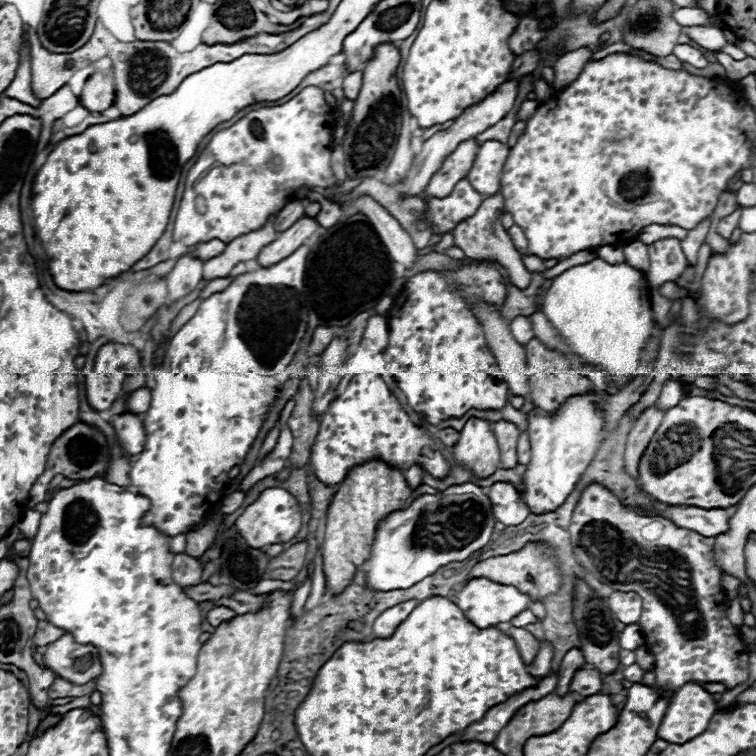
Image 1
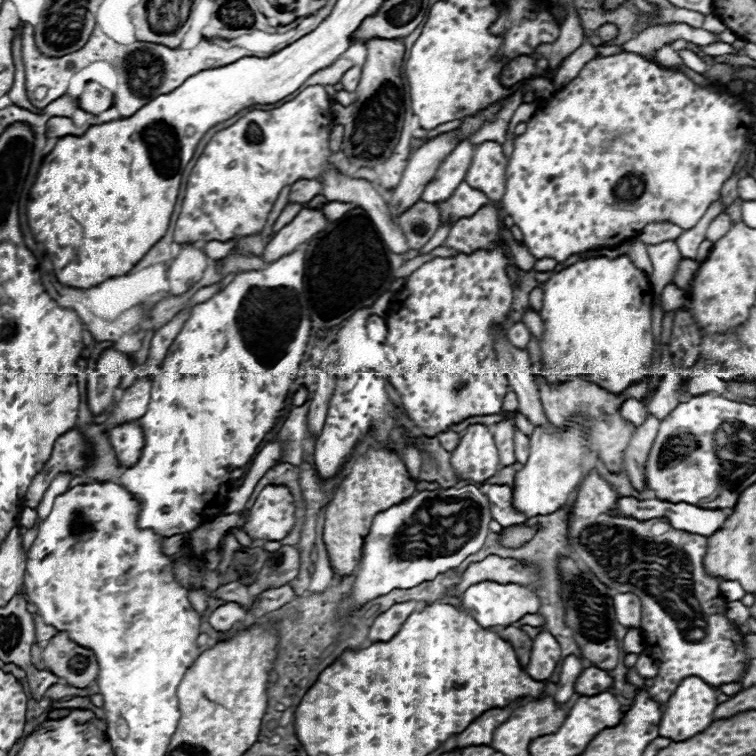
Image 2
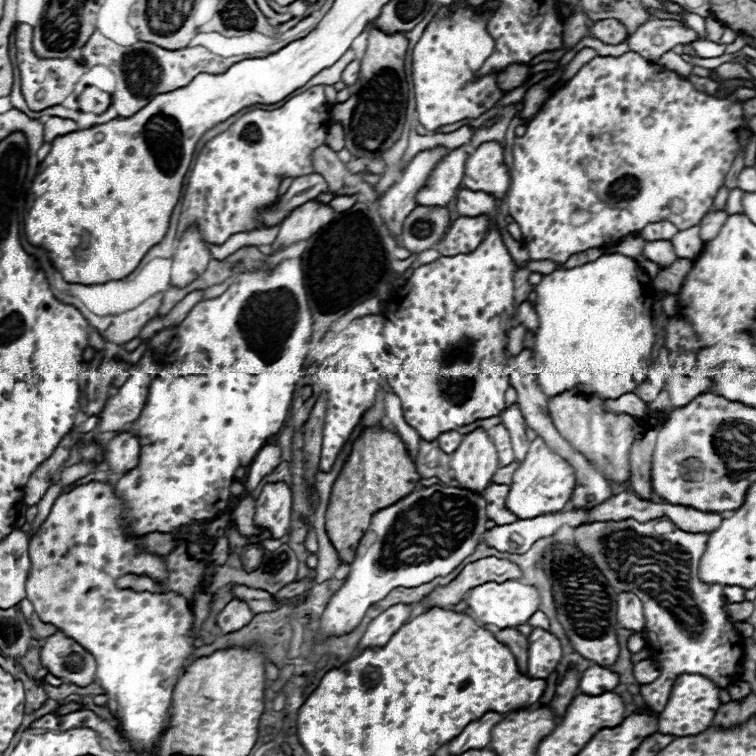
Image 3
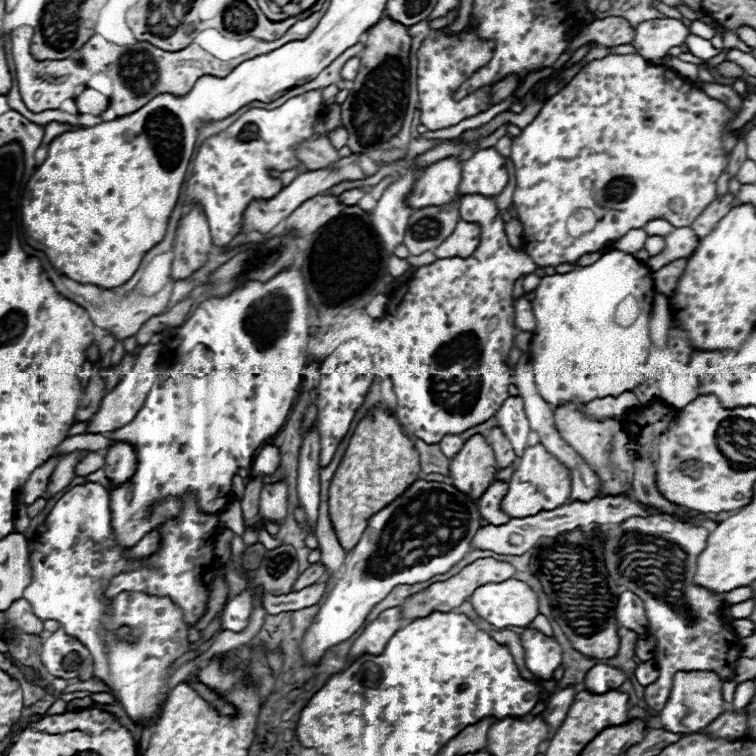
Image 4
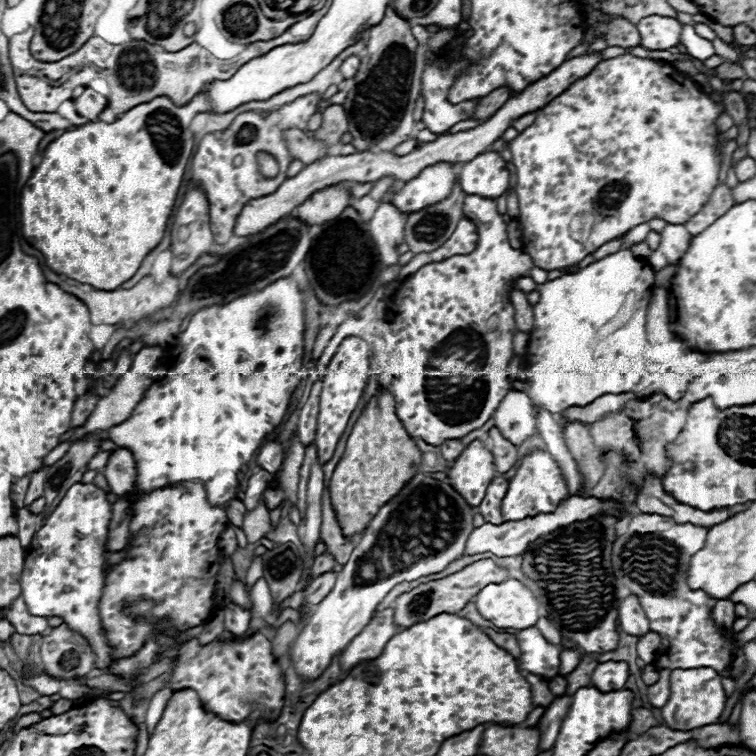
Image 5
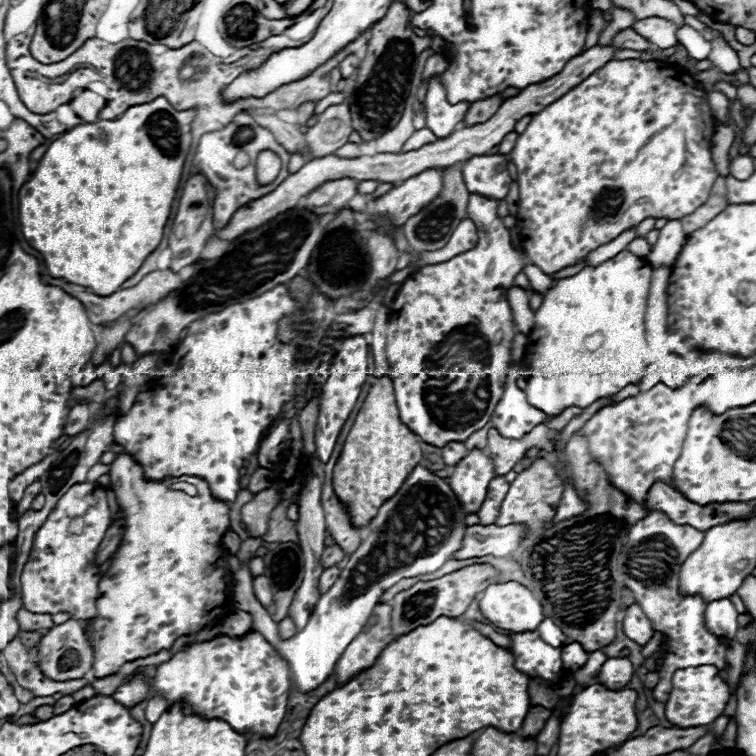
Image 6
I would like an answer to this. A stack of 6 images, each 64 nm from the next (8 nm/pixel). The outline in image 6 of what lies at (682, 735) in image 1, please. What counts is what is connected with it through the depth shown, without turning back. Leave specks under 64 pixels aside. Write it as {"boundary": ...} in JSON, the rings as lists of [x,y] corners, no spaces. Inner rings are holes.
{"boundary":[[[698,666],[698,668],[682,668],[676,670],[672,676],[672,692],[666,702],[666,718],[676,728],[690,728],[690,726],[706,726],[712,724],[722,712],[730,698],[728,684],[720,678],[716,666]]]}

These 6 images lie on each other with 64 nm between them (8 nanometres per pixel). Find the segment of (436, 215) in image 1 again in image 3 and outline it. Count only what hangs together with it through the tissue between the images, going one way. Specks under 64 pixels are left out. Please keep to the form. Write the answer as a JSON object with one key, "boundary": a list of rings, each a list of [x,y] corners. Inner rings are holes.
{"boundary":[[[460,190],[456,194],[456,212],[460,216],[480,216],[486,214],[490,218],[490,230],[482,244],[464,256],[442,256],[432,264],[420,266],[412,272],[408,282],[390,294],[384,306],[384,342],[390,356],[390,374],[388,384],[394,394],[402,402],[402,412],[406,424],[410,424],[422,440],[436,440],[440,434],[466,426],[480,418],[498,416],[504,406],[504,394],[510,386],[510,376],[504,368],[508,332],[514,324],[514,302],[512,302],[512,280],[514,272],[520,268],[528,268],[530,272],[552,274],[556,264],[550,260],[534,262],[530,260],[526,266],[518,266],[504,246],[502,236],[498,236],[496,228],[496,200],[484,192]]]}

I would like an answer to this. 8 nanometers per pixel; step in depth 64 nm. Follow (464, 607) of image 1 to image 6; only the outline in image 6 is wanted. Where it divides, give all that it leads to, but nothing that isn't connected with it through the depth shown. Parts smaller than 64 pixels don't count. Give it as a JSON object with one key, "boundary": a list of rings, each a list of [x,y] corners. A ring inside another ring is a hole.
{"boundary":[[[490,584],[480,596],[480,612],[498,628],[512,632],[532,632],[544,620],[540,602],[518,584]]]}

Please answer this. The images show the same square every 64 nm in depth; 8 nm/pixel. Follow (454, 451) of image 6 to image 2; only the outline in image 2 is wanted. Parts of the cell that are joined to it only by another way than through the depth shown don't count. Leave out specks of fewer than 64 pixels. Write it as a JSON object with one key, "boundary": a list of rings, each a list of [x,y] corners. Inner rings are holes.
{"boundary":[[[450,430],[448,432],[440,432],[438,440],[440,440],[440,444],[442,444],[444,450],[452,452],[458,446],[458,442],[460,442],[460,434],[458,432],[450,432]]]}

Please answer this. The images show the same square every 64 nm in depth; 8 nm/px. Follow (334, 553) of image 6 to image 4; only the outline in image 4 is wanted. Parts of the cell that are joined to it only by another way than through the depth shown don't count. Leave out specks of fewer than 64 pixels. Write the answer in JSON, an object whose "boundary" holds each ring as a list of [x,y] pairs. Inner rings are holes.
{"boundary":[[[316,562],[316,564],[308,566],[308,568],[298,576],[298,580],[296,580],[296,584],[294,584],[294,590],[302,590],[302,588],[318,582],[324,574],[326,574],[326,566],[324,566],[322,562]]]}

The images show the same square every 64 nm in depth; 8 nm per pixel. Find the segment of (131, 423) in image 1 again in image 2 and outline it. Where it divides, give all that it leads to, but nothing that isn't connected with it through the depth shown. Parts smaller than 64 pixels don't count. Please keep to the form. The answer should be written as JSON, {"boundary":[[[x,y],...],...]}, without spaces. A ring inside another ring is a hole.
{"boundary":[[[136,422],[116,426],[110,430],[110,444],[116,452],[120,468],[130,468],[132,464],[136,464],[136,456],[140,456],[144,446],[142,428]]]}

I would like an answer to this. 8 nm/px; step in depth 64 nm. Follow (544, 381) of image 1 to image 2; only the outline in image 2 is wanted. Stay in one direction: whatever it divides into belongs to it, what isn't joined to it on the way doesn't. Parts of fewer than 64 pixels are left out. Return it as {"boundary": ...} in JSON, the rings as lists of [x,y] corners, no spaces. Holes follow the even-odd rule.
{"boundary":[[[532,336],[528,346],[526,346],[530,360],[532,360],[532,370],[538,376],[538,390],[540,390],[540,398],[542,398],[542,406],[544,412],[548,416],[548,420],[556,426],[556,428],[564,428],[568,422],[572,422],[574,416],[582,416],[588,418],[588,448],[606,464],[606,468],[610,472],[620,472],[622,470],[622,462],[624,462],[624,450],[628,446],[628,440],[632,438],[632,432],[636,432],[636,426],[628,420],[622,418],[622,414],[618,412],[622,400],[626,396],[634,396],[638,400],[644,400],[646,392],[648,392],[648,380],[642,380],[638,384],[632,384],[624,394],[620,396],[612,396],[608,392],[604,392],[602,388],[598,388],[596,384],[590,384],[586,378],[580,376],[572,376],[568,382],[560,384],[558,388],[550,390],[544,380],[542,380],[542,366],[540,366],[540,346],[538,340]]]}

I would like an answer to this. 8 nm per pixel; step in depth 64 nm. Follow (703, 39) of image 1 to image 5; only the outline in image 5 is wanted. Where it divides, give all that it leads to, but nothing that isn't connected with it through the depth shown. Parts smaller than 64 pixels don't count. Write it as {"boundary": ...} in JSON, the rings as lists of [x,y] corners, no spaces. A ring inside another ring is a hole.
{"boundary":[[[648,16],[636,24],[642,46],[648,50],[668,50],[672,46],[678,46],[682,24],[676,18],[664,18],[664,16]]]}

